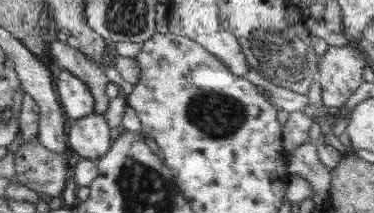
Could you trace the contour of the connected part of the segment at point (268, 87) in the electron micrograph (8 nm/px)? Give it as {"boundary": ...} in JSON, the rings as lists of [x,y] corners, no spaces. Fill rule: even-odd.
{"boundary":[[[254,69],[248,71],[248,74],[245,77],[250,82],[262,86],[262,88],[265,89],[265,92],[268,93],[271,101],[288,113],[302,111],[308,106],[308,96],[306,94],[300,94],[289,88],[281,87],[279,84],[264,78],[264,76]]]}

